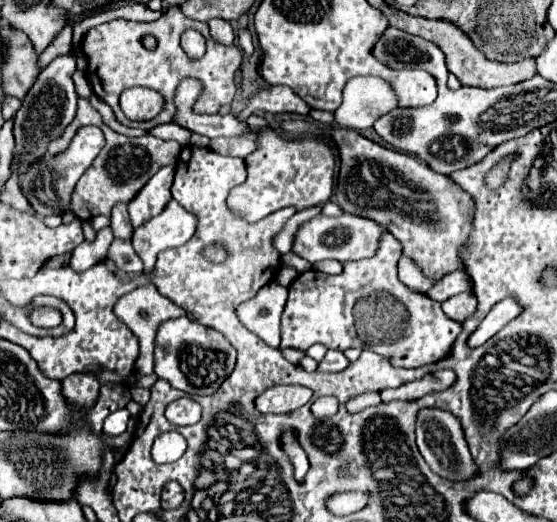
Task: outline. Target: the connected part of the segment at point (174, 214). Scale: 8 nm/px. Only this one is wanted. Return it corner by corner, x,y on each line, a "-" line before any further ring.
176,200
164,212
142,224
142,262
144,272
152,272
156,254
164,248
174,248
190,240
196,232
196,216
184,210

